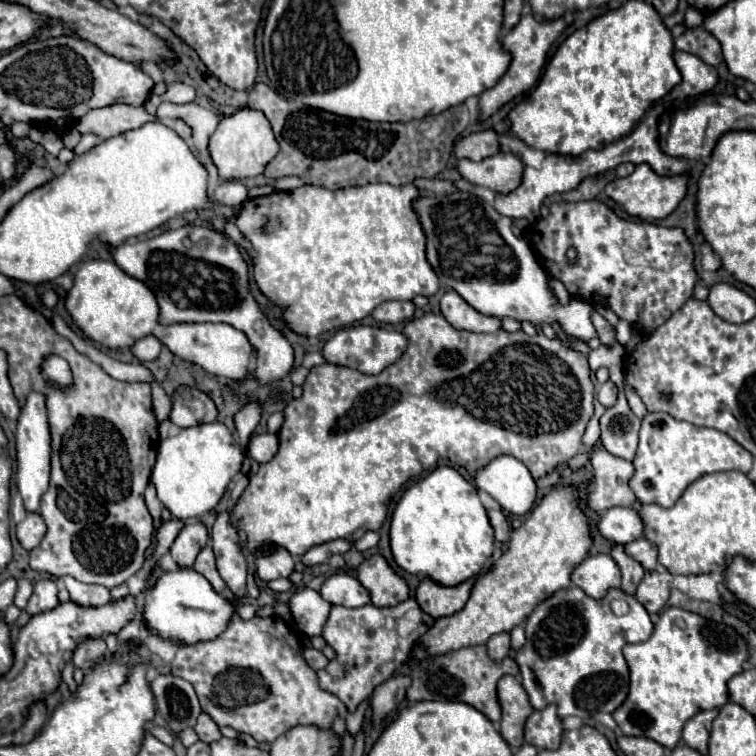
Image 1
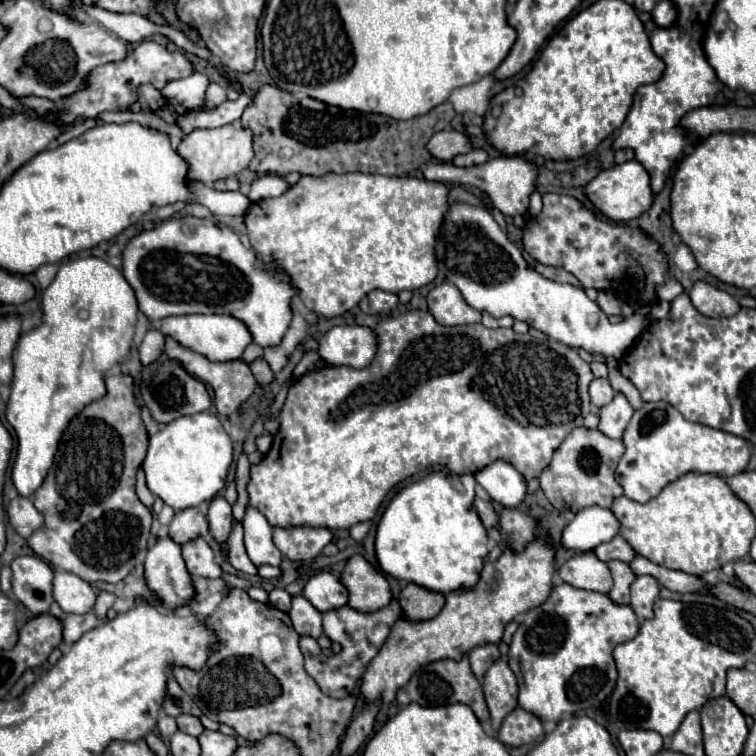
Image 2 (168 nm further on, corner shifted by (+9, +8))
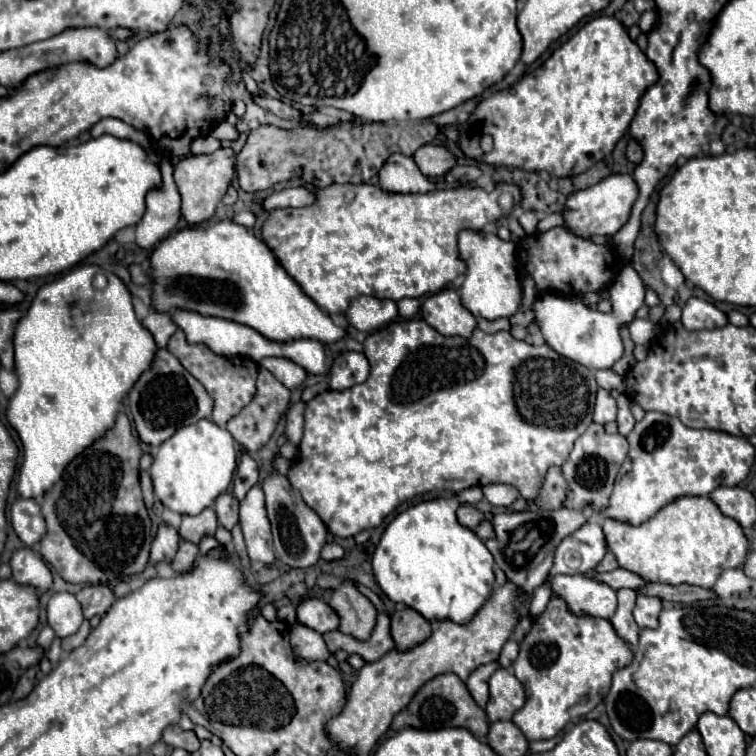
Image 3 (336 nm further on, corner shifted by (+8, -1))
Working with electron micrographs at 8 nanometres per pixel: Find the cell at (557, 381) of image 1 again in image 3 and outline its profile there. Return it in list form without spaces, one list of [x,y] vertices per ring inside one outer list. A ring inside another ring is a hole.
[[[407,319],[393,321],[387,327],[371,333],[365,341],[365,355],[371,363],[371,375],[365,383],[353,385],[345,391],[325,391],[311,399],[305,409],[305,429],[301,439],[301,457],[291,465],[289,481],[295,489],[301,491],[303,501],[321,517],[321,521],[329,527],[329,531],[337,537],[353,537],[363,529],[379,527],[383,519],[397,509],[401,503],[429,493],[429,491],[463,491],[473,485],[489,485],[489,483],[507,483],[513,485],[523,499],[531,501],[537,497],[537,489],[541,489],[541,481],[551,465],[563,465],[573,449],[573,443],[593,421],[593,405],[597,395],[597,383],[591,369],[559,355],[549,345],[529,345],[525,341],[515,339],[509,331],[497,331],[493,335],[475,329],[475,339],[463,337],[443,337],[433,327],[429,327],[423,319]]]

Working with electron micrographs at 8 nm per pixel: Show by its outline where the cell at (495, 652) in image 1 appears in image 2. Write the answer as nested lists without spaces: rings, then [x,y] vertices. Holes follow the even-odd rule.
[[[482,644],[482,646],[476,646],[472,652],[470,652],[470,666],[472,666],[472,672],[476,674],[476,678],[482,682],[486,670],[500,658],[500,650],[498,650],[498,644]]]

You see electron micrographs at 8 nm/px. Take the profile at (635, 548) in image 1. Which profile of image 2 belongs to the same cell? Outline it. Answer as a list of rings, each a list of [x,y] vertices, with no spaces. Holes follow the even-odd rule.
[[[616,534],[610,542],[600,544],[596,550],[596,556],[600,556],[600,560],[608,562],[608,560],[624,560],[624,562],[632,562],[636,558],[636,552],[632,550],[632,546],[620,536]]]

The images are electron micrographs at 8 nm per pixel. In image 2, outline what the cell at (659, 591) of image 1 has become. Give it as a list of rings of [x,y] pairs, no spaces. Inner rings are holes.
[[[636,576],[636,580],[630,586],[630,596],[632,596],[632,608],[638,614],[638,618],[652,618],[652,606],[654,600],[658,598],[660,584],[654,576]]]

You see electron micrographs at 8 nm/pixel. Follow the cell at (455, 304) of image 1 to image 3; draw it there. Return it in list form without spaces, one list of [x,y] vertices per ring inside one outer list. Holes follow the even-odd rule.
[[[443,289],[425,299],[421,307],[423,319],[441,335],[451,337],[471,337],[471,331],[477,327],[475,317],[467,307],[463,307],[457,291]]]

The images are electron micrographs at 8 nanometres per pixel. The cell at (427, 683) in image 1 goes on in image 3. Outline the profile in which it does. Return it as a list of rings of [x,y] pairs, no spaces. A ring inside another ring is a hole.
[[[453,673],[437,675],[433,681],[425,683],[417,691],[413,701],[401,713],[397,713],[397,717],[391,723],[391,729],[399,731],[399,729],[405,729],[405,727],[431,729],[431,731],[433,729],[441,729],[441,727],[463,727],[463,729],[471,731],[477,739],[485,739],[487,731],[489,731],[489,723],[487,723],[485,711],[473,701],[473,697],[469,695],[465,683]]]

